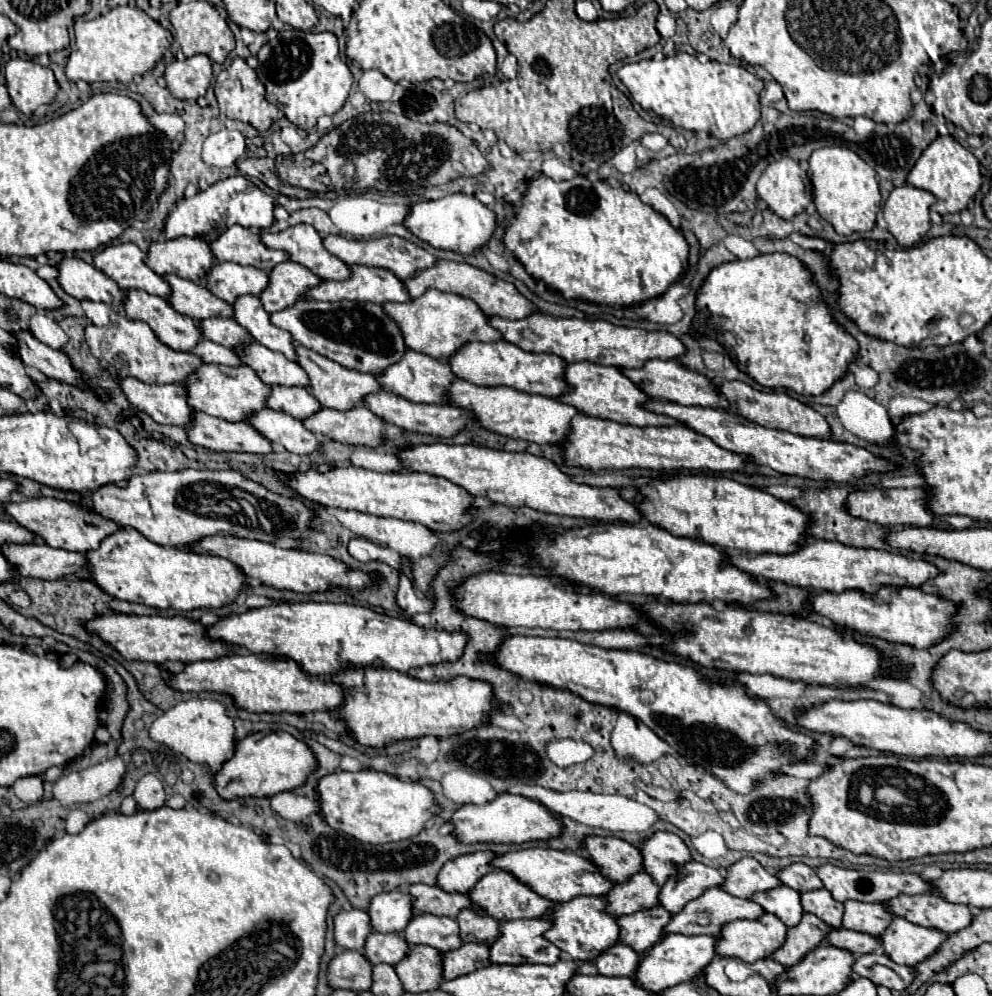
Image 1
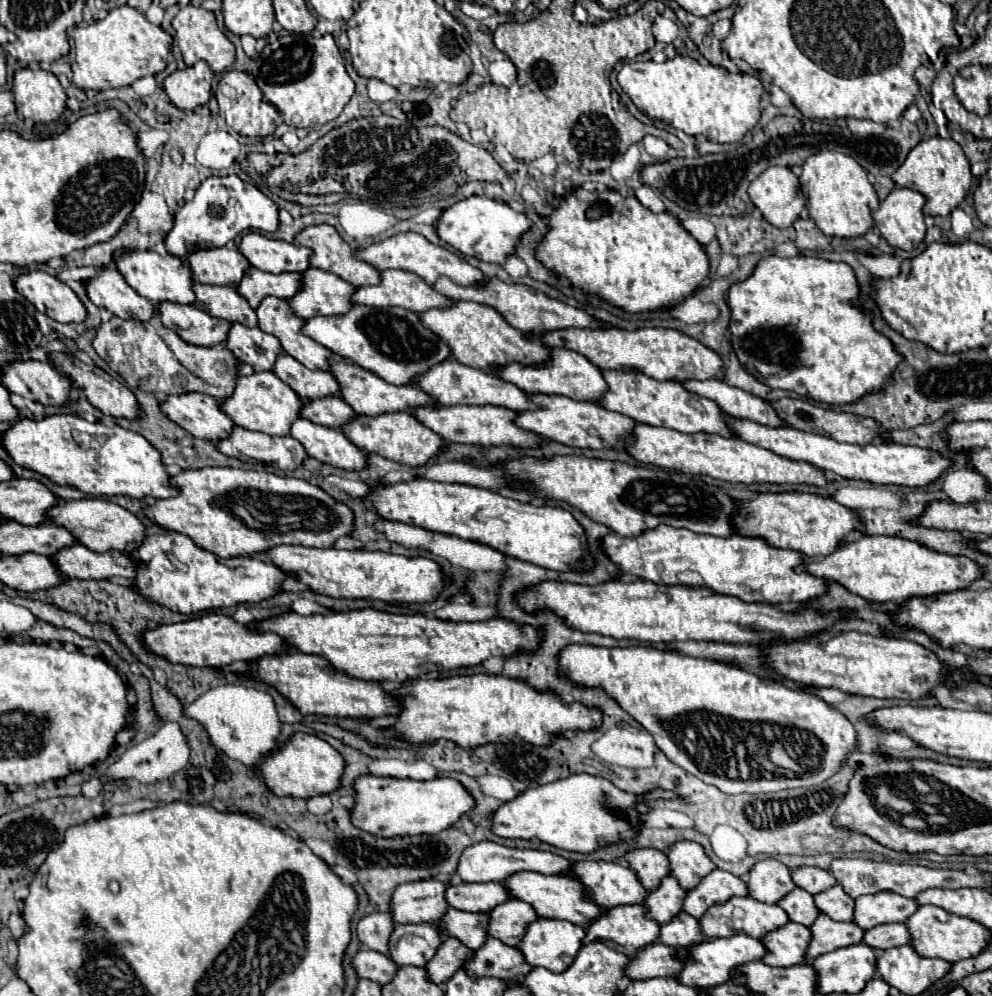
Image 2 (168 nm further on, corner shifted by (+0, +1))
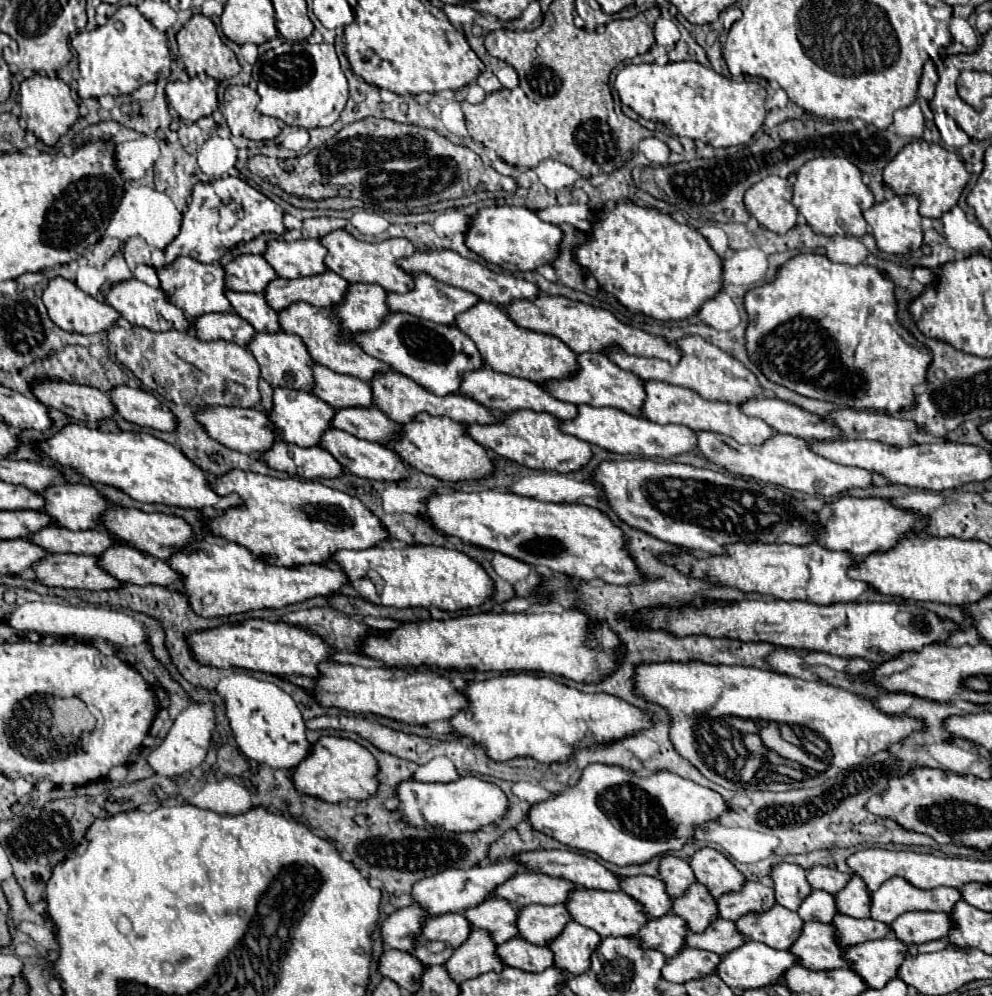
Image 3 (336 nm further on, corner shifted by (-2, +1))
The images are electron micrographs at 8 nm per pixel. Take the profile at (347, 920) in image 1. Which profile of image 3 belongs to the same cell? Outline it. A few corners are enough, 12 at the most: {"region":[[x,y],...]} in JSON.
{"region":[[396,910],[380,926],[384,944],[410,952],[426,912]]}

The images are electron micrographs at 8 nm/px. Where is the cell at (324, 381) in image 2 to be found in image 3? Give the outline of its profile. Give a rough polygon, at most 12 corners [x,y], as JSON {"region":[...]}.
{"region":[[312,364],[312,394],[334,408],[372,406],[368,382]]}

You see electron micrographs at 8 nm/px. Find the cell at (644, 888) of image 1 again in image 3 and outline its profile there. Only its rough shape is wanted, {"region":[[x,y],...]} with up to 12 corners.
{"region":[[702,884],[672,898],[672,912],[692,932],[718,916],[714,898]]}

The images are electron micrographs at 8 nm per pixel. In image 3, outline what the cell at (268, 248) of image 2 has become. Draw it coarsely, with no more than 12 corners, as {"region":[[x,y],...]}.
{"region":[[270,240],[262,256],[280,278],[324,272],[318,240]]}

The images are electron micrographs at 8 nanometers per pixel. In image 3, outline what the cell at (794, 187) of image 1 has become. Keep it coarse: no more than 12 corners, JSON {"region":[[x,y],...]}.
{"region":[[768,176],[744,204],[762,226],[786,234],[796,226],[792,184]]}

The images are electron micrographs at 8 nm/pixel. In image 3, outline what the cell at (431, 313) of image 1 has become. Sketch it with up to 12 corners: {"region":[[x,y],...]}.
{"region":[[480,300],[456,316],[484,364],[532,382],[566,378],[576,354]]}

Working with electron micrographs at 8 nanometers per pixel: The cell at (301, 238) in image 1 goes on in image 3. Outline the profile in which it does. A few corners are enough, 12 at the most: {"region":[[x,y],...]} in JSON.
{"region":[[344,230],[320,238],[324,264],[348,282],[408,292],[396,266],[416,246],[404,238],[360,242]]}

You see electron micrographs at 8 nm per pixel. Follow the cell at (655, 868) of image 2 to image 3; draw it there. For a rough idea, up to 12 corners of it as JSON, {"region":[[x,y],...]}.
{"region":[[676,856],[660,858],[660,878],[670,898],[696,882],[692,868]]}

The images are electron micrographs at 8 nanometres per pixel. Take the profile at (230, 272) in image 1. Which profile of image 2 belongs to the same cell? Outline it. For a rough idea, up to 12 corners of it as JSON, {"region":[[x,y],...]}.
{"region":[[250,268],[238,284],[252,308],[266,296],[292,298],[302,274]]}

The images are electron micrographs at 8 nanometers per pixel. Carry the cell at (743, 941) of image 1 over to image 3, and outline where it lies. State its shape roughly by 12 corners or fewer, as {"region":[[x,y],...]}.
{"region":[[806,922],[790,952],[808,970],[848,968],[830,924]]}

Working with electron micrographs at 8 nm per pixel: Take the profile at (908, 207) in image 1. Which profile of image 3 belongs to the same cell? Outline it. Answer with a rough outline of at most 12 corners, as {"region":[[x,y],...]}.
{"region":[[916,196],[864,210],[870,234],[888,254],[922,246]]}

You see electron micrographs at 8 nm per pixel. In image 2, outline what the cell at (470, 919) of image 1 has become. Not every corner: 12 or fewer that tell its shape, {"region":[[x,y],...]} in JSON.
{"region":[[508,900],[490,912],[490,936],[518,946],[536,910]]}

